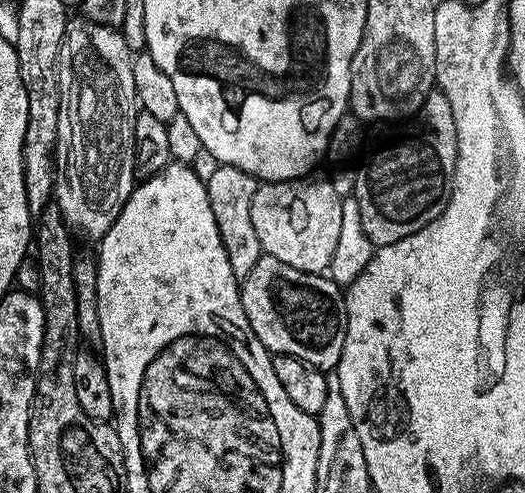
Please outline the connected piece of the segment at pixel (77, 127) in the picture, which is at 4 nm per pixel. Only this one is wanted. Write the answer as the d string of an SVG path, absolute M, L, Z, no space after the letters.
M69 20L68 29L64 32L64 45L60 48L58 62L58 76L60 79L60 114L58 115L58 139L56 140L56 155L54 158L54 204L62 211L64 222L69 229L80 233L84 237L99 239L114 227L114 219L122 211L122 207L132 194L136 172L134 171L134 127L136 126L136 114L138 102L136 100L136 88L134 87L134 71L132 70L132 57L130 50L124 42L124 35L119 28L108 25L99 25L96 21Z

